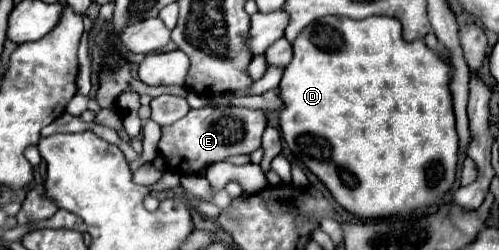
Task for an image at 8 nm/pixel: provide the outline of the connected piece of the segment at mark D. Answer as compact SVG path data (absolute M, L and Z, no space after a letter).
M323 16L313 24L305 26L301 34L293 42L293 60L285 68L281 84L279 84L279 98L283 102L283 110L279 114L279 126L283 132L283 140L287 134L289 150L301 158L301 162L329 188L333 198L357 218L383 218L393 214L403 214L411 210L425 210L433 204L441 204L455 182L457 172L457 152L459 152L459 136L455 130L455 114L453 114L453 98L449 90L451 82L451 66L439 58L423 40L407 42L401 34L399 20L389 16L373 16L363 20L351 20L343 16Z

